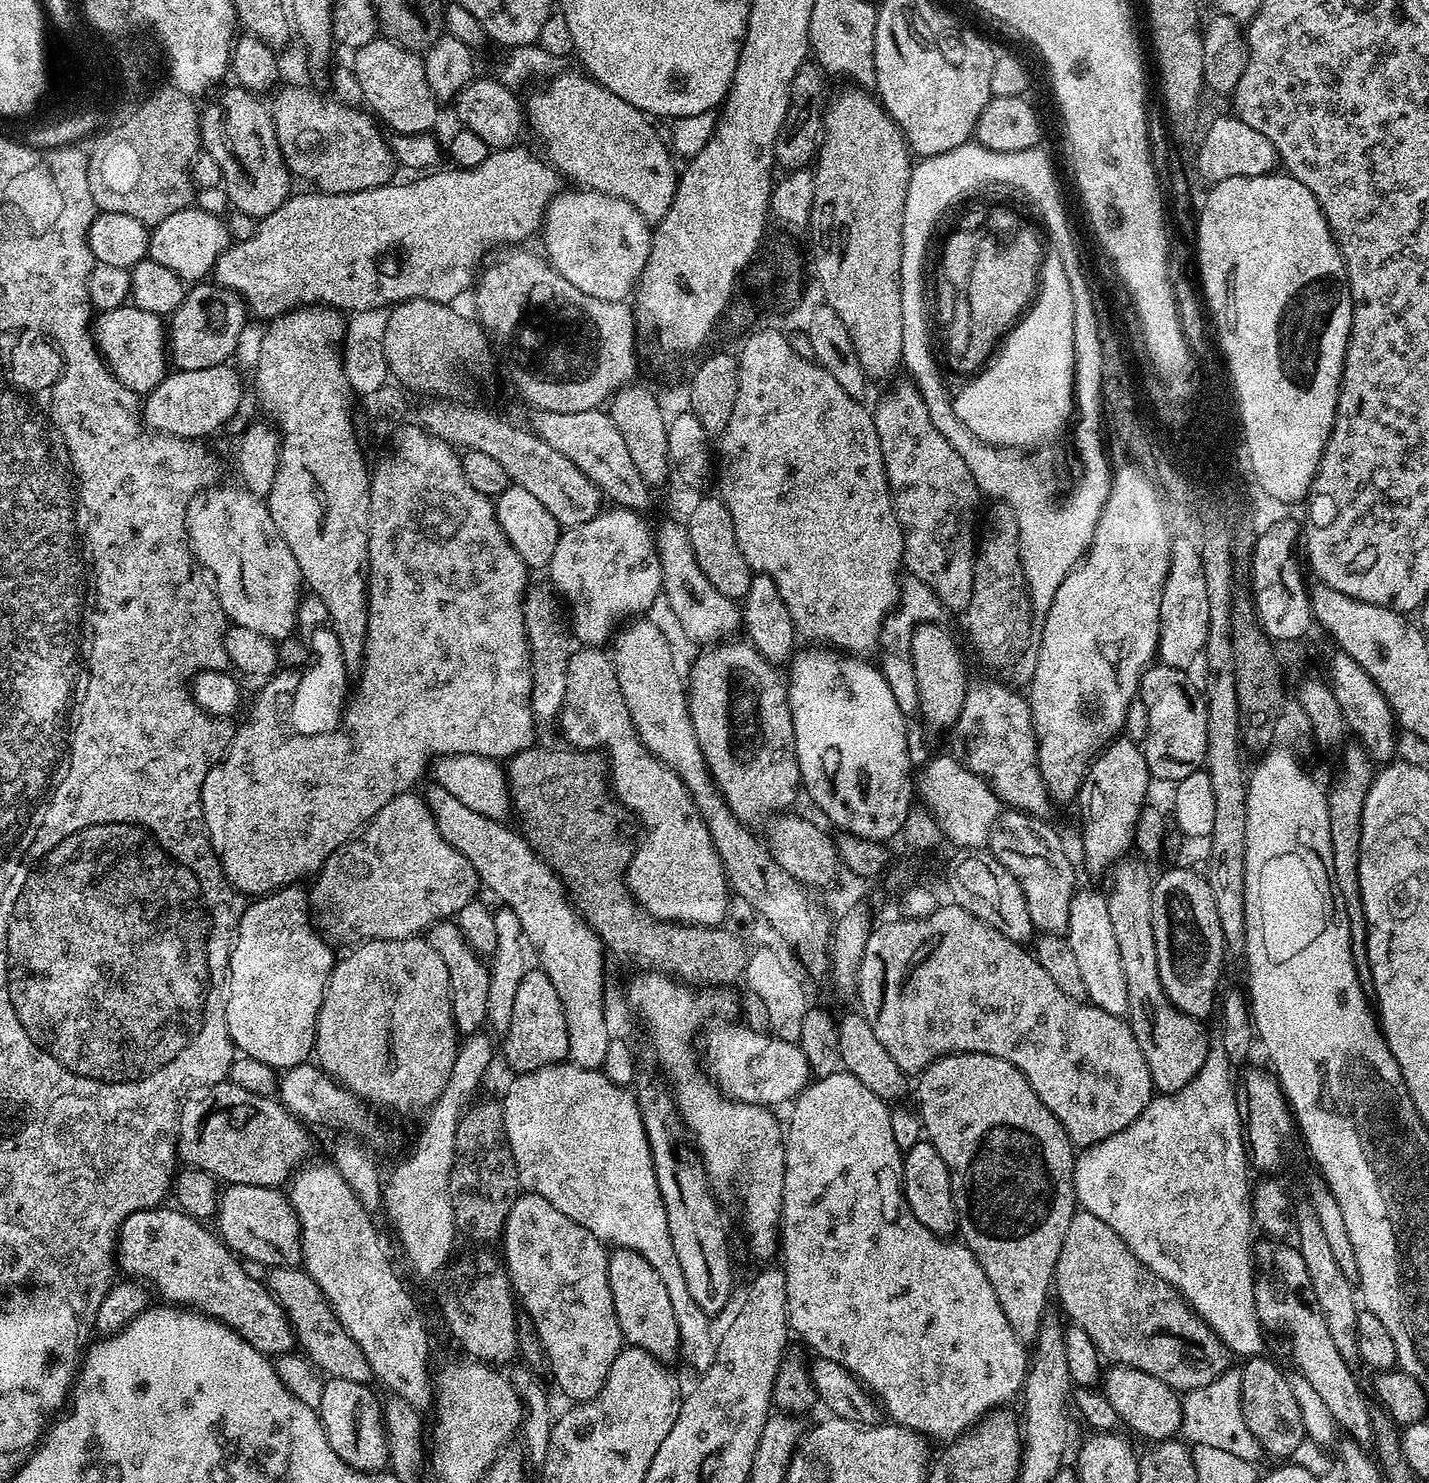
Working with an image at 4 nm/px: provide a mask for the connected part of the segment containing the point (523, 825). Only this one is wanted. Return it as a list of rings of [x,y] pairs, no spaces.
[[[533,746],[527,748],[525,752],[518,753],[517,756],[511,757],[506,764],[506,775],[508,777],[508,790],[512,794],[512,807],[514,816],[520,819],[518,823],[519,831],[522,833],[528,845],[543,856],[544,861],[549,864],[554,871],[556,877],[564,884],[564,891],[568,893],[568,899],[572,901],[576,911],[580,913],[581,920],[587,920],[589,928],[593,928],[600,936],[605,949],[609,953],[612,952],[616,956],[629,956],[632,960],[641,960],[644,966],[651,966],[655,971],[665,973],[689,986],[732,986],[735,980],[739,981],[746,970],[746,962],[748,961],[749,949],[744,948],[744,944],[732,932],[727,932],[727,927],[717,926],[698,926],[697,924],[674,924],[663,920],[653,920],[647,912],[643,911],[639,904],[632,898],[632,893],[628,890],[626,883],[626,873],[628,870],[628,861],[632,858],[633,849],[628,848],[628,844],[624,841],[624,836],[620,833],[620,812],[622,813],[622,805],[616,799],[611,787],[610,777],[606,771],[606,760],[599,751],[596,750],[573,750],[568,746],[559,746],[560,748],[539,748]]]

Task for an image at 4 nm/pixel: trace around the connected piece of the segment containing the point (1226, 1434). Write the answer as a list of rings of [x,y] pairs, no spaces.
[[[1229,1366],[1214,1382],[1183,1393],[1180,1405],[1180,1432],[1189,1445],[1216,1446],[1239,1458],[1259,1461],[1259,1456],[1262,1456],[1260,1443],[1254,1434],[1250,1434],[1250,1426],[1246,1426],[1246,1418],[1242,1414],[1242,1374],[1239,1367]]]

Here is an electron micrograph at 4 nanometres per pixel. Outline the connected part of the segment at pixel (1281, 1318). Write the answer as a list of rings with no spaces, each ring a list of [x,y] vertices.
[[[1280,1242],[1277,1248],[1272,1248],[1265,1254],[1265,1264],[1262,1264],[1262,1276],[1268,1279],[1268,1285],[1257,1287],[1256,1309],[1261,1325],[1269,1333],[1285,1332],[1288,1344],[1292,1347],[1292,1360],[1295,1371],[1301,1372],[1314,1386],[1316,1393],[1321,1396],[1325,1405],[1334,1414],[1337,1425],[1344,1428],[1349,1437],[1356,1443],[1371,1445],[1374,1440],[1374,1413],[1368,1409],[1368,1400],[1356,1381],[1351,1367],[1338,1354],[1334,1341],[1326,1328],[1322,1309],[1315,1297],[1311,1286],[1310,1274],[1307,1273],[1306,1262],[1296,1246]]]

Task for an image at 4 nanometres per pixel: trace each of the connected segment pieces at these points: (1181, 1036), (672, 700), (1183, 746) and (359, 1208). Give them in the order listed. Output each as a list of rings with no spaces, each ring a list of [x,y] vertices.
[[[1125,858],[1117,860],[1114,867],[1111,869],[1110,875],[1112,875],[1112,889],[1106,892],[1106,897],[1110,912],[1110,921],[1114,930],[1115,941],[1118,942],[1118,953],[1121,958],[1122,973],[1125,975],[1126,989],[1129,995],[1129,1008],[1126,1015],[1126,1022],[1132,1027],[1132,1033],[1134,1038],[1138,1038],[1138,1046],[1142,1046],[1142,1054],[1146,1058],[1146,1066],[1150,1066],[1150,1074],[1152,1075],[1152,1087],[1157,1093],[1163,1094],[1165,1092],[1177,1092],[1182,1090],[1182,1086],[1186,1086],[1186,1082],[1190,1082],[1190,1078],[1194,1078],[1194,1074],[1198,1074],[1198,1070],[1202,1070],[1202,1062],[1206,1062],[1206,1054],[1208,1053],[1208,1038],[1209,1029],[1200,1024],[1201,1021],[1195,1016],[1187,1016],[1182,1010],[1178,1010],[1170,1002],[1170,998],[1164,992],[1164,987],[1160,981],[1160,975],[1158,974],[1158,942],[1154,942],[1154,922],[1152,921],[1152,885],[1154,883],[1153,873],[1148,873],[1148,868],[1143,859]]]
[[[636,618],[625,623],[617,631],[614,637],[616,652],[614,651],[614,663],[618,674],[618,686],[622,690],[622,698],[626,698],[626,710],[630,710],[630,718],[634,722],[636,732],[640,740],[658,757],[670,770],[674,770],[682,778],[682,782],[688,787],[688,793],[694,798],[702,818],[708,821],[710,838],[722,858],[724,872],[728,876],[731,891],[740,896],[796,951],[800,964],[812,976],[820,976],[830,968],[830,945],[833,937],[833,921],[828,921],[828,912],[811,896],[805,885],[799,884],[772,856],[771,851],[763,839],[760,840],[752,833],[753,829],[744,824],[730,810],[730,806],[724,801],[724,796],[713,780],[706,758],[702,754],[702,746],[698,746],[698,734],[694,734],[694,722],[688,709],[688,693],[686,680],[676,669],[676,656],[672,653],[672,644],[668,636],[652,620],[648,618]]]
[[[1153,663],[1140,679],[1139,699],[1148,711],[1148,733],[1142,739],[1149,777],[1177,782],[1205,767],[1207,758],[1207,706],[1201,689],[1183,668]]]
[[[313,1162],[303,1165],[292,1178],[288,1186],[288,1197],[295,1211],[296,1217],[299,1219],[301,1240],[303,1242],[303,1254],[301,1256],[302,1264],[306,1272],[315,1280],[315,1284],[323,1290],[324,1296],[328,1303],[331,1304],[340,1324],[346,1329],[349,1339],[360,1348],[363,1356],[366,1358],[371,1370],[375,1376],[383,1382],[388,1388],[386,1389],[391,1395],[405,1398],[406,1402],[410,1402],[417,1411],[424,1412],[433,1405],[435,1397],[435,1385],[430,1370],[430,1340],[428,1338],[428,1330],[426,1324],[420,1314],[417,1304],[414,1302],[411,1294],[406,1290],[403,1282],[396,1274],[378,1236],[378,1232],[372,1222],[373,1215],[365,1210],[361,1200],[350,1190],[349,1184],[341,1176],[340,1172],[330,1162],[312,1164]]]

